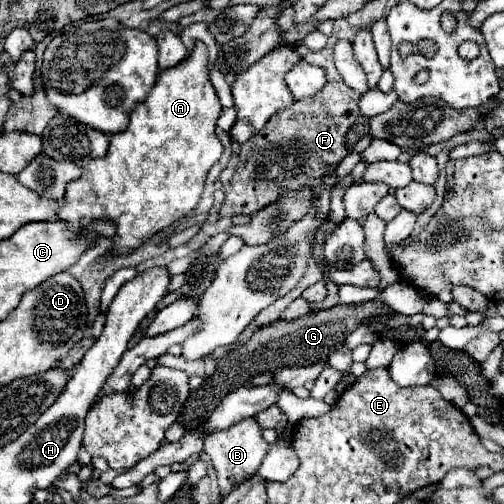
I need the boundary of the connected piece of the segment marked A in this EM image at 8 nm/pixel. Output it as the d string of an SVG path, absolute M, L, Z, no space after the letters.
M196 42L194 50L178 66L162 70L150 96L142 104L136 104L130 114L130 124L126 132L116 132L110 136L108 156L86 164L82 176L66 186L64 208L58 212L58 218L70 222L70 228L76 232L90 232L88 222L92 218L110 218L118 232L114 236L112 252L124 254L132 248L138 248L156 232L168 228L188 212L196 208L202 198L204 182L208 170L222 156L222 144L216 136L216 120L222 114L222 104L210 82L208 70L208 50L204 42Z

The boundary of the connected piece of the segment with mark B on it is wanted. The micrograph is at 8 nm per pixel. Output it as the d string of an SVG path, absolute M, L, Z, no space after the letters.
M254 418L242 420L242 424L234 424L234 428L228 428L226 432L218 432L218 436L210 436L210 440L204 440L204 452L208 454L212 466L218 474L220 494L228 496L236 484L250 478L260 468L260 464L270 448L272 448L272 444L268 444L262 438L262 428L254 422Z

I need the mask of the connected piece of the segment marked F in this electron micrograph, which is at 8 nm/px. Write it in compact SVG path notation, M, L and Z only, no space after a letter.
M340 80L328 82L318 96L296 100L290 108L274 114L260 132L242 144L238 152L240 166L226 192L224 206L218 210L218 218L228 218L238 212L256 214L280 196L300 190L306 184L314 184L328 168L338 166L348 156L346 134L358 118L358 100L360 92L348 88Z

